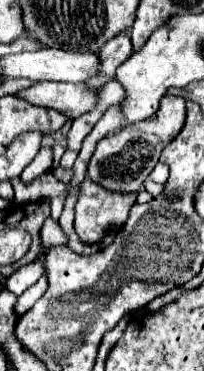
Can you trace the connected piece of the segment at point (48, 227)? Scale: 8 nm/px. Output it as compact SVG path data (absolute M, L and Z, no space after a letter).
M48 218L48 220L44 222L42 232L40 232L40 238L42 238L42 244L48 246L48 248L50 248L50 246L66 245L68 242L68 236L66 236L64 230L58 226L58 222L52 220L52 218Z

